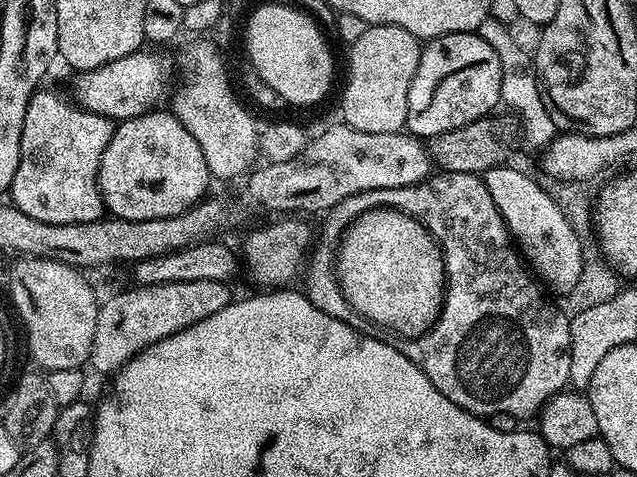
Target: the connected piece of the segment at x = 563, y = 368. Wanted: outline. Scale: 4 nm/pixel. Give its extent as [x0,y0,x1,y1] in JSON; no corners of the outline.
[302,172,570,418]

